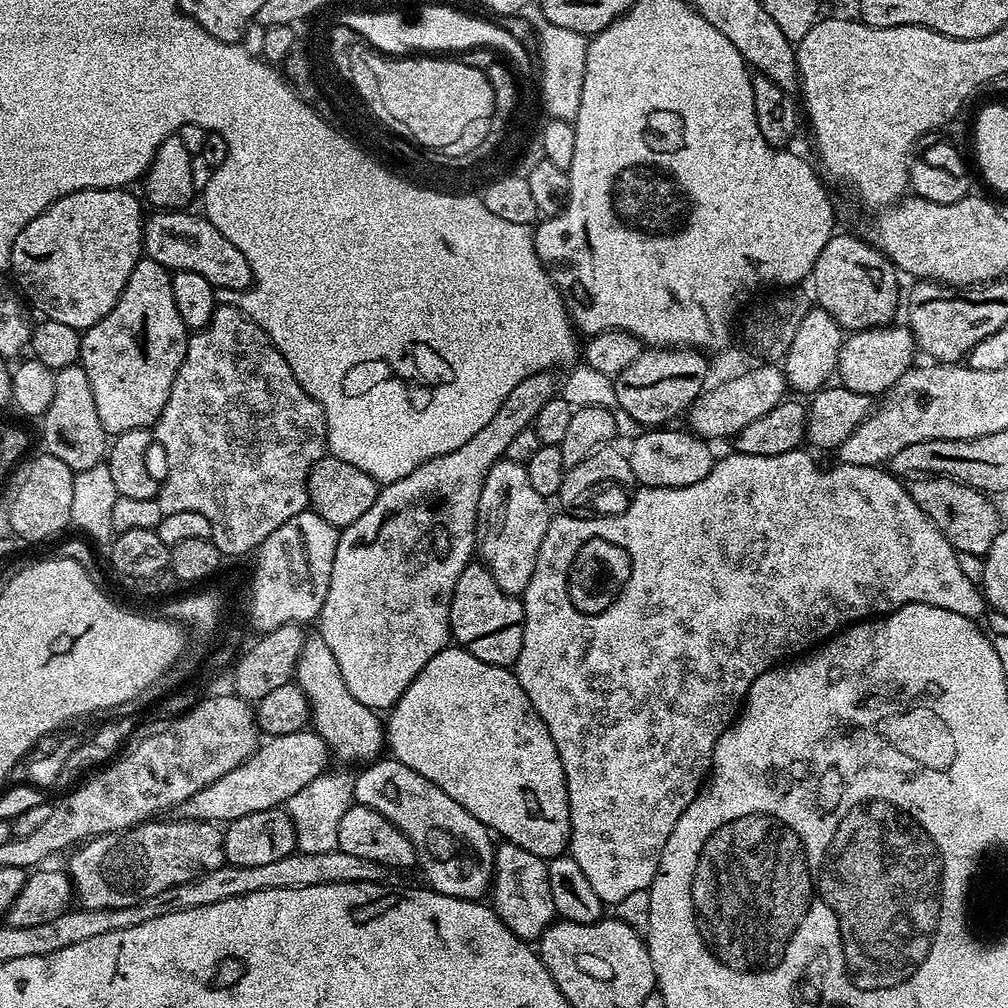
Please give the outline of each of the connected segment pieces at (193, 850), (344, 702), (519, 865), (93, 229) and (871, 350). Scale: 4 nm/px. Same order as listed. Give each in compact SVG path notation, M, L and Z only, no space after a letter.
M153 818L119 834L94 836L79 845L67 857L66 865L75 899L86 908L134 906L154 898L154 894L162 894L162 890L170 890L170 886L197 880L226 863L224 833L213 821L164 819L168 818Z
M319 634L305 635L294 683L308 699L311 727L326 741L329 753L335 759L337 756L341 765L360 766L377 759L383 753L380 751L385 751L385 721L379 720L376 717L379 715L373 709L362 706L362 702L358 702L358 698L346 690L346 682L342 682L342 670L338 670L338 661L334 659L334 654L330 654L330 646L326 646Z
M507 842L496 844L496 870L490 889L490 904L502 922L519 940L539 941L540 936L557 919L554 894L550 894L548 866L545 857L530 854L522 846Z
M91 188L90 190L82 190L74 194L66 194L66 198L54 202L42 214L38 214L38 218L31 220L22 230L22 234L18 234L18 238L14 242L10 272L16 275L17 281L15 280L15 283L18 285L19 291L26 297L29 305L32 303L34 307L41 308L44 311L43 315L49 320L62 322L66 326L77 330L94 326L99 320L106 318L106 314L110 314L110 310L114 310L114 306L130 278L130 270L134 270L134 266L142 258L145 219L146 212L140 209L140 200L132 193L132 190L122 188Z
M907 326L896 327L867 328L845 335L836 362L836 376L840 386L856 394L880 398L908 368L913 367L915 360L912 359L918 356L916 340Z

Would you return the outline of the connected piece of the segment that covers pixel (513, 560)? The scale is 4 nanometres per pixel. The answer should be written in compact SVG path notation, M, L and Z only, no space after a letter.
M501 458L486 474L482 486L482 494L478 498L478 514L476 515L476 546L479 559L485 568L494 574L494 582L502 586L506 594L519 597L530 582L530 574L534 574L534 562L538 558L538 550L542 546L542 538L546 538L550 511L549 501L534 486L530 486L530 474L525 465L507 458Z

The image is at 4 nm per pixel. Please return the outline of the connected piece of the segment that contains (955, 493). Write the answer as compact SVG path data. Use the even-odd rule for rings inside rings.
M921 475L912 478L906 484L910 498L942 530L942 534L951 542L957 553L966 551L969 554L985 557L988 555L994 538L1002 527L995 503L985 493L976 488L951 480L948 476Z

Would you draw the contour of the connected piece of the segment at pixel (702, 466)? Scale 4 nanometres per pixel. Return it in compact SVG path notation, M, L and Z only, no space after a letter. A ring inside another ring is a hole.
M656 426L641 431L644 433L626 452L637 485L646 488L681 488L694 486L694 482L702 482L702 478L710 474L714 463L713 445L691 431L683 431L675 432L672 426Z

